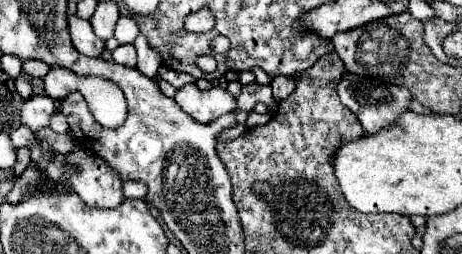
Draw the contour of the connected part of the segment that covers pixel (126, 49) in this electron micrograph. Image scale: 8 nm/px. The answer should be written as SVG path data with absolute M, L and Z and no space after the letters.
M119 45L119 47L113 51L113 61L115 61L115 63L121 63L121 65L127 65L127 67L135 67L135 65L137 65L135 47L133 47L133 45Z

